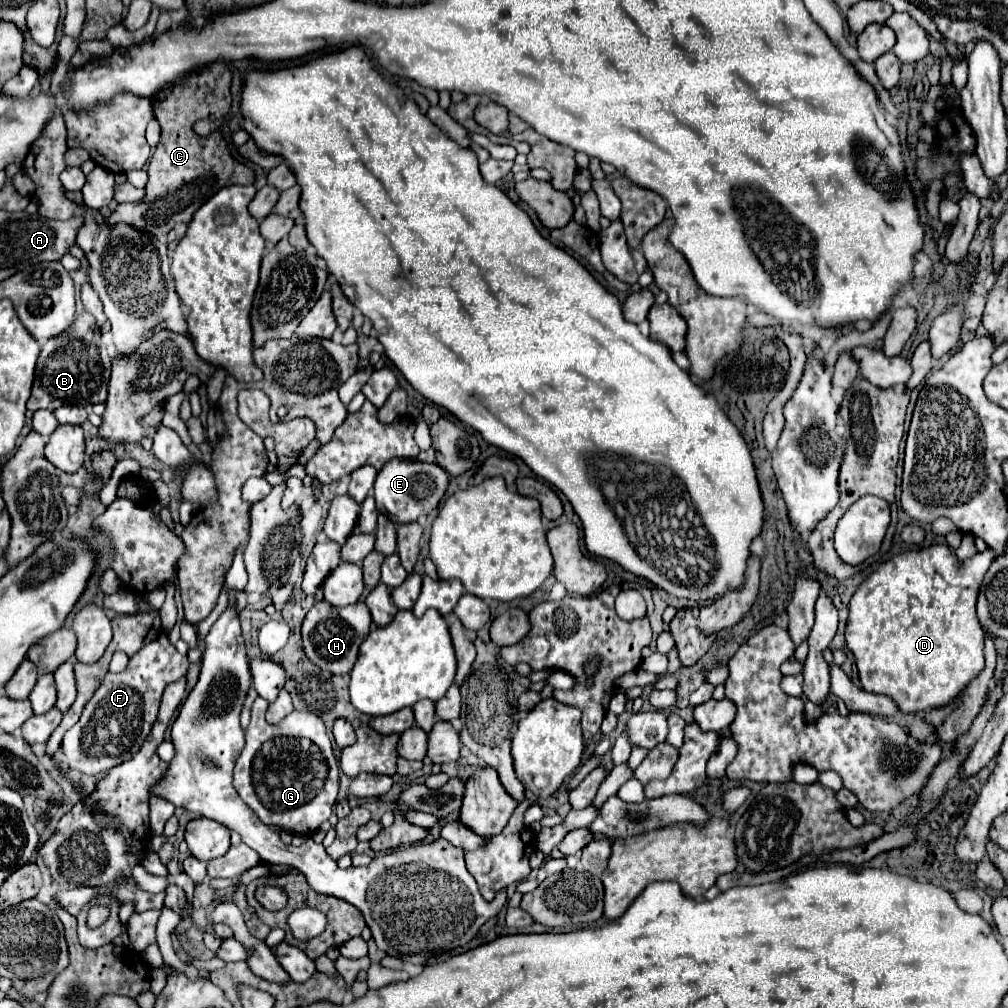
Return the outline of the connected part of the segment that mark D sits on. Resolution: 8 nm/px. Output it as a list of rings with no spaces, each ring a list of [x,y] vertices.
[[[948,545],[908,549],[892,555],[860,583],[848,605],[846,645],[856,657],[864,691],[888,695],[902,711],[914,713],[946,705],[964,689],[964,683],[980,673],[984,667],[984,629],[976,617],[976,599],[982,579],[996,557],[996,551],[986,549],[984,553],[960,561]]]

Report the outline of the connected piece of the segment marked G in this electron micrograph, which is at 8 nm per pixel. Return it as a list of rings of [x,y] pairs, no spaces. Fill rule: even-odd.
[[[256,697],[252,705],[246,745],[234,767],[234,789],[262,823],[284,825],[296,835],[310,835],[332,813],[340,767],[332,755],[332,743],[320,717],[292,711],[280,723],[270,725],[264,719],[268,705],[262,697]]]

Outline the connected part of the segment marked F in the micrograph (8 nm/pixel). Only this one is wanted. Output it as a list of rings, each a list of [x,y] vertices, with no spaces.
[[[162,635],[160,639],[144,645],[140,653],[132,655],[122,673],[108,673],[94,697],[86,703],[80,721],[68,729],[62,739],[62,753],[70,769],[84,775],[104,775],[112,767],[132,759],[140,751],[140,745],[148,737],[158,717],[162,691],[166,685],[180,681],[186,671],[186,655],[178,653],[176,647],[170,645],[168,637]]]

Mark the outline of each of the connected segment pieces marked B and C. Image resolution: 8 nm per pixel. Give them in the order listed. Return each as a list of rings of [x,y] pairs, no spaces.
[[[82,313],[76,317],[72,327],[60,337],[52,337],[38,357],[36,377],[32,385],[32,395],[26,403],[30,411],[50,409],[56,411],[62,405],[88,405],[106,401],[110,379],[110,355],[106,345],[100,339],[100,331],[96,329],[96,321],[90,313]]]
[[[216,63],[188,77],[184,85],[164,89],[164,93],[156,93],[156,97],[150,99],[154,117],[162,127],[162,135],[148,165],[150,179],[146,185],[146,195],[140,203],[120,203],[108,217],[108,223],[126,221],[144,229],[146,233],[166,237],[176,223],[190,223],[194,213],[226,185],[254,183],[254,171],[232,157],[220,129],[206,137],[194,131],[194,123],[202,119],[196,115],[196,109],[200,109],[198,113],[208,113],[208,119],[220,119],[230,111],[230,101],[226,99],[230,97],[230,85],[232,71],[224,63]]]

